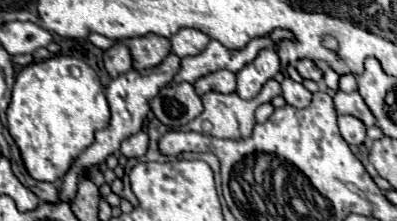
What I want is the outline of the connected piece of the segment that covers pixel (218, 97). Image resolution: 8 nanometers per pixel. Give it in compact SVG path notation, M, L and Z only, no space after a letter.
M275 79L267 81L261 89L261 93L249 101L241 99L237 93L229 93L229 95L223 95L223 93L215 93L215 91L209 91L205 93L203 97L203 103L205 103L205 109L203 113L191 121L187 125L187 129L193 129L193 131L199 131L199 133L209 133L213 137L223 137L223 139L247 139L251 137L251 129L255 127L255 109L259 105L263 105L265 101L271 101L275 95L281 93L281 87Z

